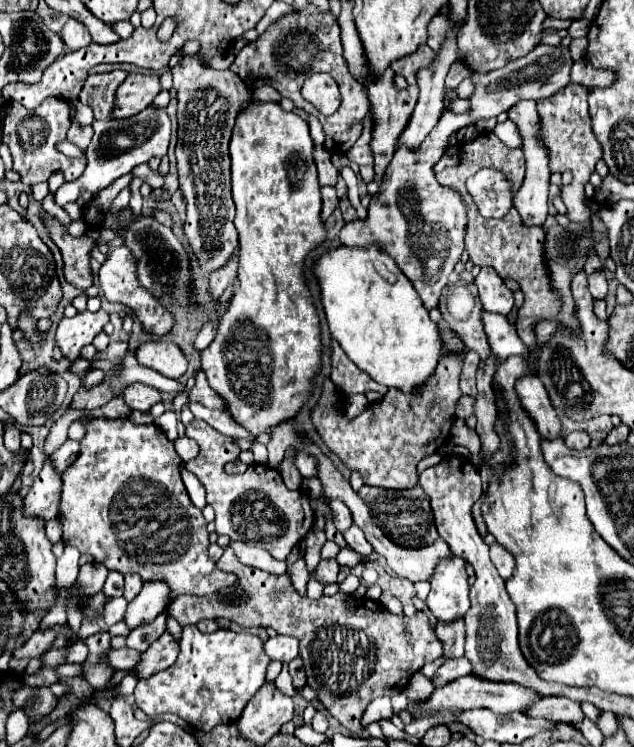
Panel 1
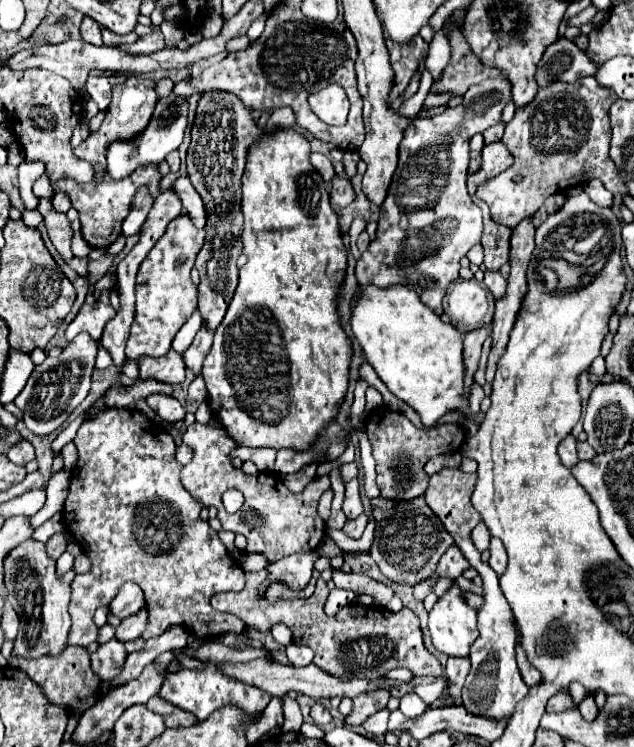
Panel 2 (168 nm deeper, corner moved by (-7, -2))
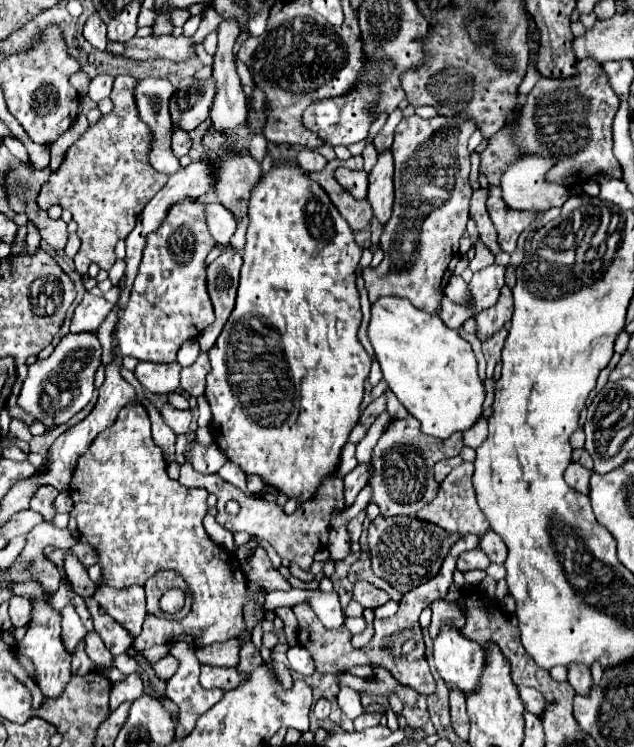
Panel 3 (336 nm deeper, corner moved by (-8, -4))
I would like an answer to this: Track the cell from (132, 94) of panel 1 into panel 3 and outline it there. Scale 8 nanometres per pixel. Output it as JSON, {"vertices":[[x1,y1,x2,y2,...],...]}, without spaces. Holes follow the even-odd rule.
{"vertices":[[116,76,114,82,114,90,112,90,112,104,114,110,106,116,102,116,96,126,88,128,82,138,68,148,62,166,50,174,48,182,42,186,40,194,38,194,38,204,40,208,48,210,52,204,60,204,62,208,70,210,74,216,74,222,78,224,78,238,82,242,78,254,74,256,74,264,76,264,76,272,78,274,86,274,86,268,96,262,100,268,110,270,112,264,116,262,116,242,120,238,126,238,126,234,132,230,132,226,136,224,136,218,140,216,140,210,152,200,152,194,156,194,164,182,168,180,168,176,158,174,152,166,150,166,150,150,152,150,152,130,148,124,142,122,138,110,136,110,136,100,134,100,134,88,136,88,138,80,132,76]]}

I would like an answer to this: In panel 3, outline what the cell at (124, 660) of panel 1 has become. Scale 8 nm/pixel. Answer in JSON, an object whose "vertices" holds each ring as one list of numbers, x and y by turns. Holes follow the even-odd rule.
{"vertices":[[88,632,86,634,86,654,90,656,90,660,100,670,110,670,114,666,112,664,114,656,110,654,110,650,104,646,104,642,100,640,100,636,96,632]]}

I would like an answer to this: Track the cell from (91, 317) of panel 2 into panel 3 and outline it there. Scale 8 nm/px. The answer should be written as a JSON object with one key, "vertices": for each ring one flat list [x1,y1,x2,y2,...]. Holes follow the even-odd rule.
{"vertices":[[90,292,84,294,82,302,74,310,74,318,70,322,70,332,96,332,104,318,112,312,112,304,102,296,94,296]]}

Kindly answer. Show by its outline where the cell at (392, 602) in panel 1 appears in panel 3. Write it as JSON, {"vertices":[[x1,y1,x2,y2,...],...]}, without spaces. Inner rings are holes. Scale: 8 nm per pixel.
{"vertices":[[358,580,358,582,354,582,354,588,352,588,352,600,362,604,364,608,374,610,374,608,386,604,390,600,390,596,384,590,376,588,374,584,370,584,366,580]]}

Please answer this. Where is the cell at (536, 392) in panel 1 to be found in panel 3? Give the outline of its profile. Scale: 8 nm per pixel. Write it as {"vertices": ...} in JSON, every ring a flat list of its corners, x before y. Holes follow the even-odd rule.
{"vertices":[[570,462,570,466,566,468,566,474,564,476,566,476,568,486,572,486,578,492,588,494,588,478,590,478,590,472,586,468,582,468,580,462]]}

